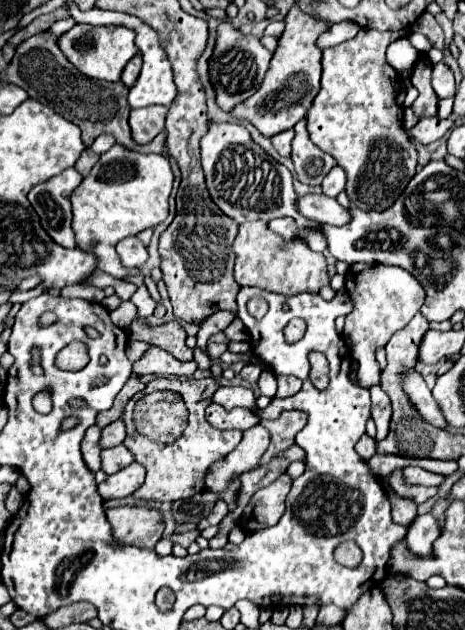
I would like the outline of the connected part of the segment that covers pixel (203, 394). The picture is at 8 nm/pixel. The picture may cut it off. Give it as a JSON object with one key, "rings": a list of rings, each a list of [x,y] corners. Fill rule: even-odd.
{"rings":[[[155,378],[147,384],[147,388],[143,392],[135,394],[129,400],[129,404],[125,406],[125,412],[123,412],[123,422],[127,424],[127,438],[123,444],[135,454],[135,460],[147,468],[147,478],[133,496],[143,498],[143,500],[181,500],[181,498],[191,498],[193,494],[199,494],[201,490],[205,490],[203,480],[205,480],[205,472],[209,470],[209,466],[213,462],[225,458],[243,438],[241,430],[217,430],[205,420],[205,408],[213,402],[213,394],[219,386],[221,384],[215,378],[185,380],[185,382],[179,382],[173,378]],[[155,390],[173,390],[173,392],[181,394],[181,398],[189,410],[189,422],[187,422],[183,434],[173,444],[151,442],[149,438],[141,436],[135,428],[135,422],[133,422],[135,402],[139,402],[139,398],[143,398],[145,394],[151,394]]]}

